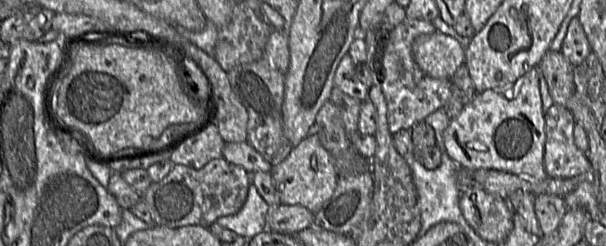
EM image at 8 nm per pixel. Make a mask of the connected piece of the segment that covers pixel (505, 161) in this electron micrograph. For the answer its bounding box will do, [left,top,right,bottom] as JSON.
[443,67,546,180]

